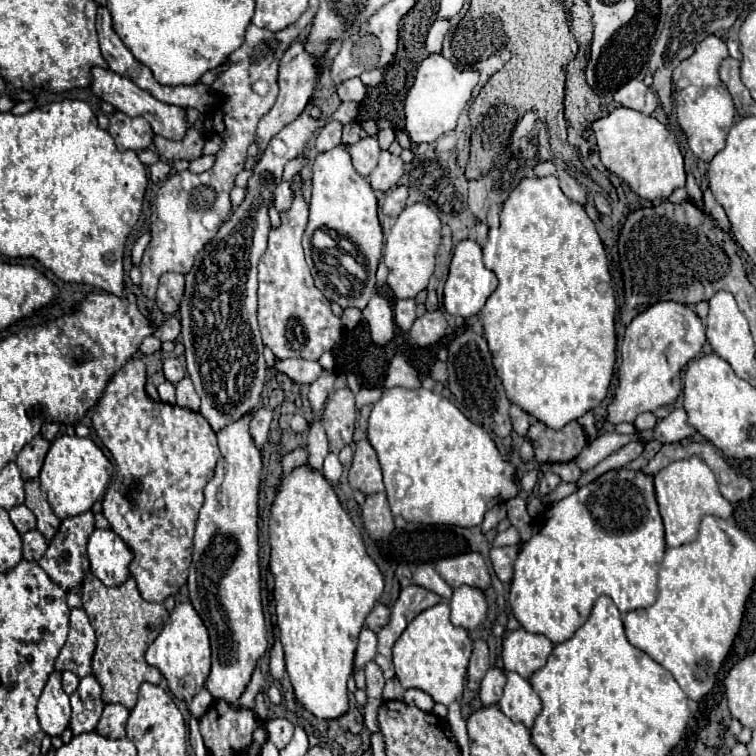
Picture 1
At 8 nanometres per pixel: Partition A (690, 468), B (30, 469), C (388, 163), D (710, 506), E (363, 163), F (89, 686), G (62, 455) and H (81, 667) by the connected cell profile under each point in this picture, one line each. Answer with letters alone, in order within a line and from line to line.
A D
B
C
E
F
G
H

